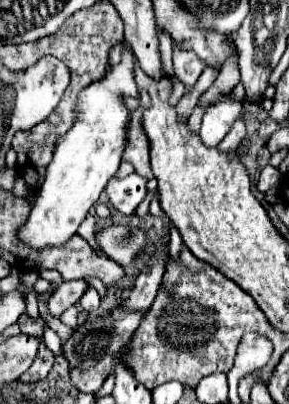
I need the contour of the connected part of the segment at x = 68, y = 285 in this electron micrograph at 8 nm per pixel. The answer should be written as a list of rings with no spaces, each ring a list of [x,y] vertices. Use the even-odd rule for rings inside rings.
[[[79,279],[79,281],[65,281],[63,285],[59,285],[51,293],[51,297],[49,297],[49,313],[53,317],[61,317],[61,313],[67,307],[79,303],[79,299],[83,297],[83,293],[85,293],[87,287],[89,287],[89,283],[83,281],[83,279]]]

